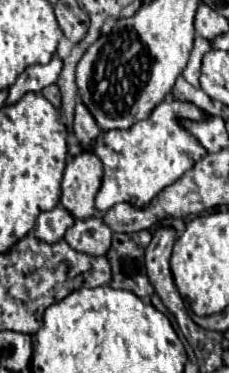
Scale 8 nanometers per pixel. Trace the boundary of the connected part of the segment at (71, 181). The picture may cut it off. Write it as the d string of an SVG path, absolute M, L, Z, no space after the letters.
M79 153L71 159L63 173L61 183L61 207L71 213L73 219L83 221L95 215L95 195L101 187L101 161L95 153Z

